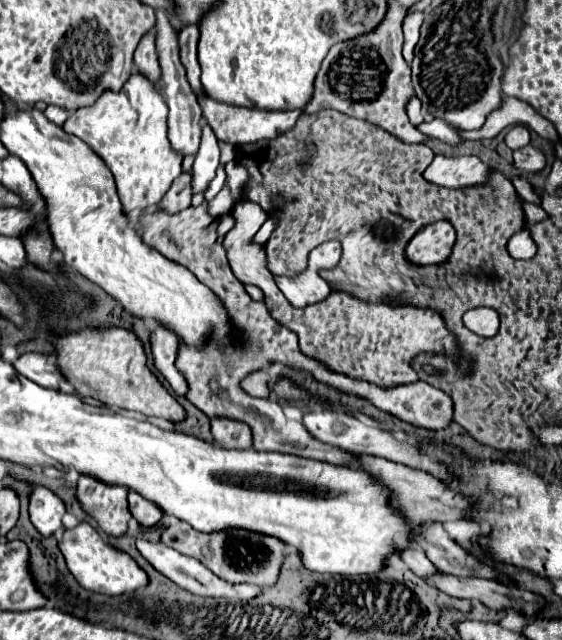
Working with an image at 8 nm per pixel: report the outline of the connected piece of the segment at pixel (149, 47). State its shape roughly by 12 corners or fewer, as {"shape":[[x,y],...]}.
{"shape":[[148,31],[136,47],[134,61],[160,85],[156,35]]}

